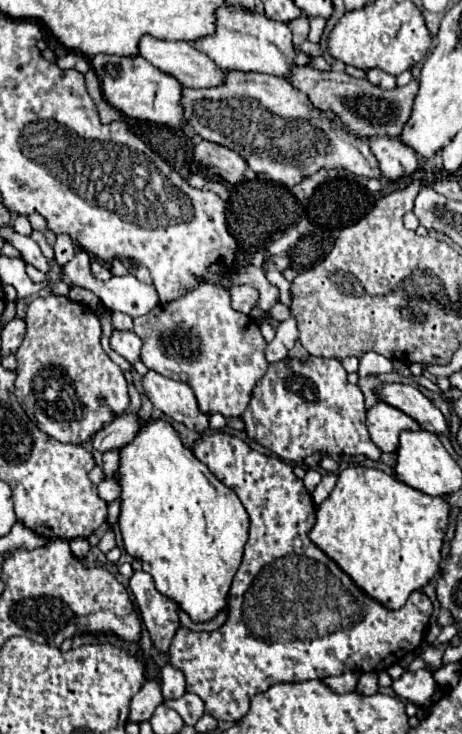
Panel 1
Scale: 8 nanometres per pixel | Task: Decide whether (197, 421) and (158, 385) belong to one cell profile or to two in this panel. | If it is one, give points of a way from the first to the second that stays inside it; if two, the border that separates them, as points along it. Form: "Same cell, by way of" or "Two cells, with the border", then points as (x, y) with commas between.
Same cell, by way of (179, 403)

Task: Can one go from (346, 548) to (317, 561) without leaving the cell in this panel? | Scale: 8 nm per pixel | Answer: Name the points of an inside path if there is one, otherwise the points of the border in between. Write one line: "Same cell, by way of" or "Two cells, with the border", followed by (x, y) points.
Two cells, with the border (316, 508), (316, 523), (308, 528), (307, 533), (310, 540), (322, 552), (325, 552), (332, 558), (368, 596), (372, 597)

